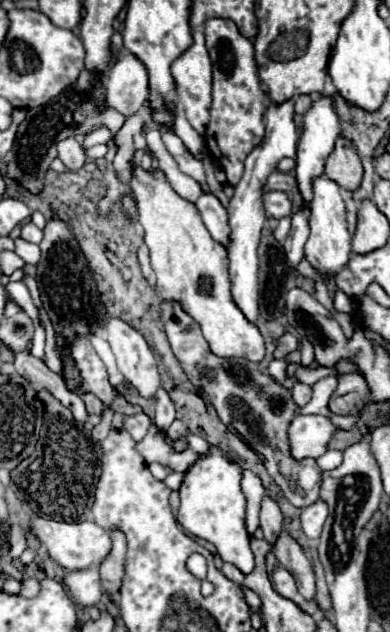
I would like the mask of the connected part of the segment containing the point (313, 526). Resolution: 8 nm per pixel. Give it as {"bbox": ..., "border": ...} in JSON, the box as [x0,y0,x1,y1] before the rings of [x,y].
{"bbox":[300,500,328,538],"border":[[[316,500],[308,508],[304,508],[302,514],[300,514],[300,522],[302,522],[304,534],[308,538],[318,538],[320,532],[322,532],[322,526],[326,522],[326,516],[328,516],[328,506],[322,500]]]}

